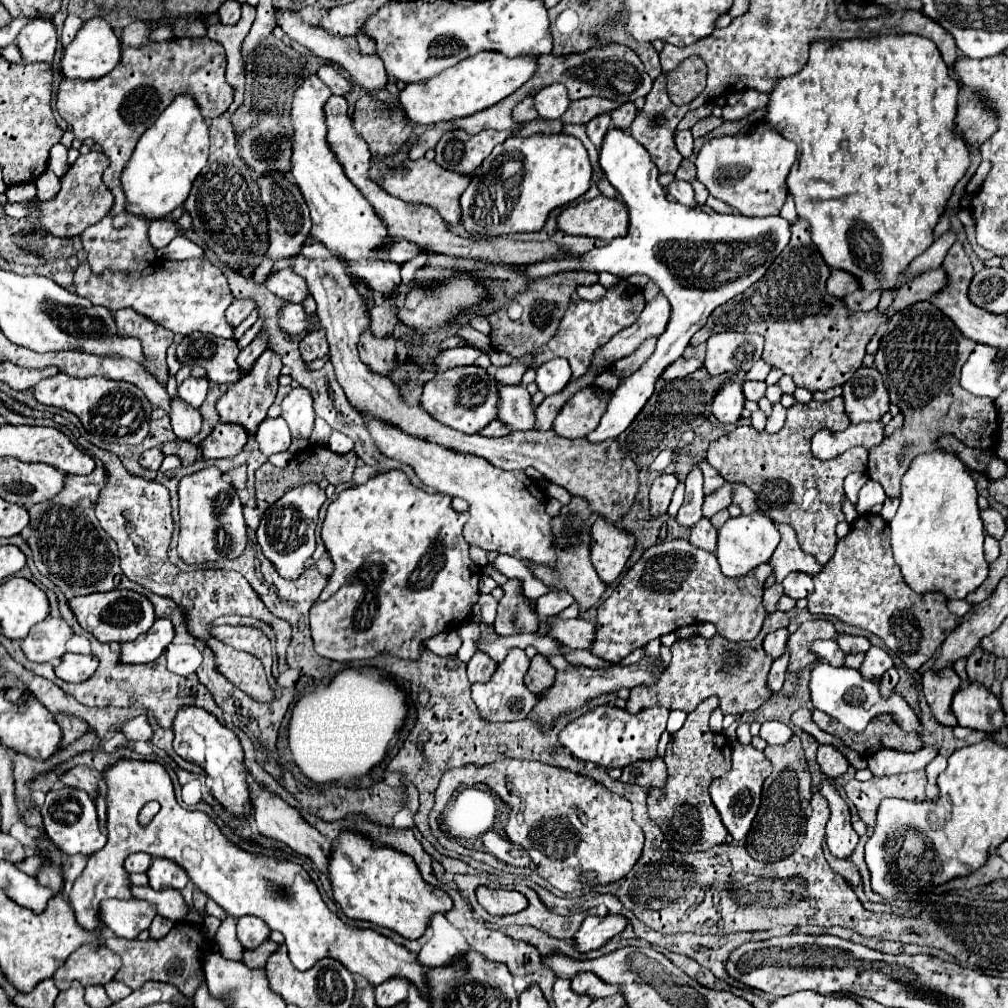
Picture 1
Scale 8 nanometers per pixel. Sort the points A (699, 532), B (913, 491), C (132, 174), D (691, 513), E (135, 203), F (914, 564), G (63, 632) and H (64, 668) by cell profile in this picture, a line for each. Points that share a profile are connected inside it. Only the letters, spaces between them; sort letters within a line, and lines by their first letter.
A
B F
C E
D
G
H

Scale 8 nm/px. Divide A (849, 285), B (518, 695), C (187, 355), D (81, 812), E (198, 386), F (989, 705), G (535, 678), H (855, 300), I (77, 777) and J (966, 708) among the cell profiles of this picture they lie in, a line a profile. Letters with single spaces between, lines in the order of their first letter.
A
B
C
D
E
F J
G
H
I

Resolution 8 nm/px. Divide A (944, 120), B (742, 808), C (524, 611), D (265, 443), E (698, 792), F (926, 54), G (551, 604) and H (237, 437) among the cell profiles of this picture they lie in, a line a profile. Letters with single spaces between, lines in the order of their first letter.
A F
B
C
D
E
G
H

